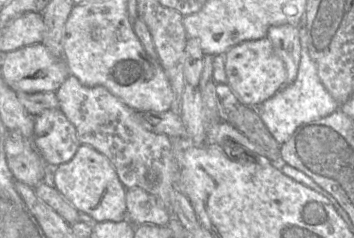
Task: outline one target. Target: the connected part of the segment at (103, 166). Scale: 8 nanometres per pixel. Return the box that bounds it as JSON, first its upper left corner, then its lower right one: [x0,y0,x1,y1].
[52,144,126,222]

